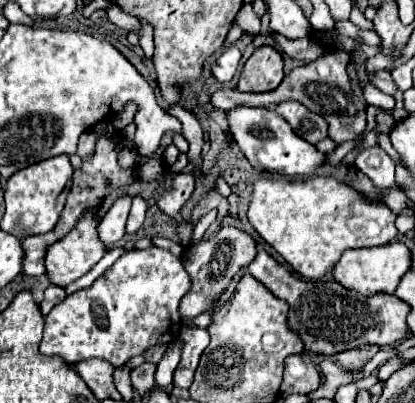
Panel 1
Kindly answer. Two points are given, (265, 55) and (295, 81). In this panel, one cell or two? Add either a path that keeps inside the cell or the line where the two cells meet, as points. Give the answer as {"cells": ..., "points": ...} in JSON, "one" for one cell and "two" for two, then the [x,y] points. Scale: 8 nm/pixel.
{"cells":"two","points":[[237,87],[237,89],[240,92],[245,93],[270,93],[276,90],[278,86],[280,86],[285,76]]}

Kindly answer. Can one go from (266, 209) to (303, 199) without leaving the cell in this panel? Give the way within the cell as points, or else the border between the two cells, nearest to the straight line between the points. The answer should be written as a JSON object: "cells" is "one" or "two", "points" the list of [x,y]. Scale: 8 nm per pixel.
{"cells":"one","points":[[280,206]]}

